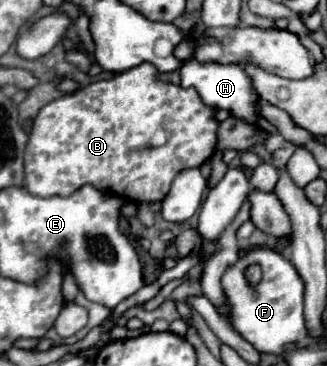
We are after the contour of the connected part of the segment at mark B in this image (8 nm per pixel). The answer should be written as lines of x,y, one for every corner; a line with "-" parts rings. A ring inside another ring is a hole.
140,64
110,80
98,80
74,94
66,94
38,112
24,154
24,184
34,196
70,196
84,184
92,184
94,188
110,190
106,194
122,196
128,202
156,202
168,194
170,184
180,170
198,168
214,154
216,128
218,120
214,118
214,108
206,106
194,88
184,90
182,86
158,82
156,66
-
158,130
164,130
166,142
162,146
150,146
150,140

